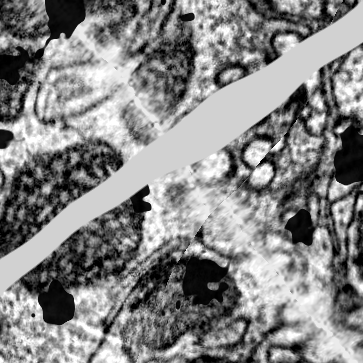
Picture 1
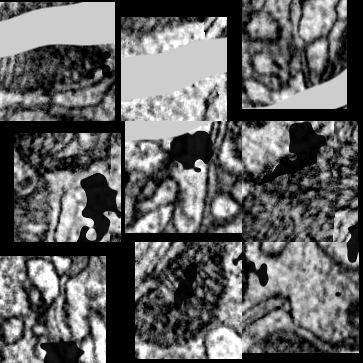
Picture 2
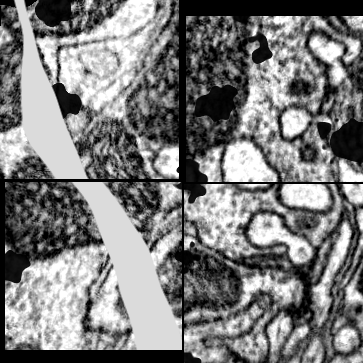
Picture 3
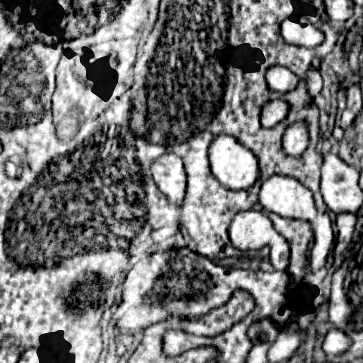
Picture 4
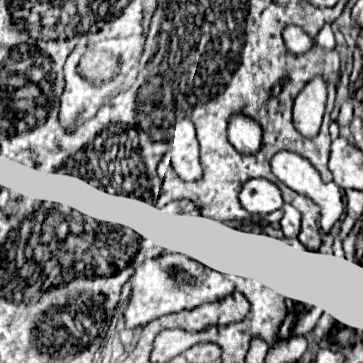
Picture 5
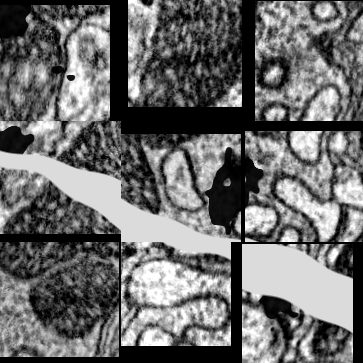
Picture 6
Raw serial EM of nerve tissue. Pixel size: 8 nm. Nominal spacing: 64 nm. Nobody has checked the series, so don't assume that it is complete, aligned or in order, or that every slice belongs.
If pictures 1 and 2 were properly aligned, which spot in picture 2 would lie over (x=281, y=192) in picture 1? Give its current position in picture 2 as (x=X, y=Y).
(x=252, y=35)

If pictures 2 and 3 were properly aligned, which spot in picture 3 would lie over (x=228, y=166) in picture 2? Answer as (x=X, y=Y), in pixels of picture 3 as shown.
(x=357, y=298)

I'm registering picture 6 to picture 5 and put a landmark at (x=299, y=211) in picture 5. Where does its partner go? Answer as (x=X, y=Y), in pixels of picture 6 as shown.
(x=297, y=231)

